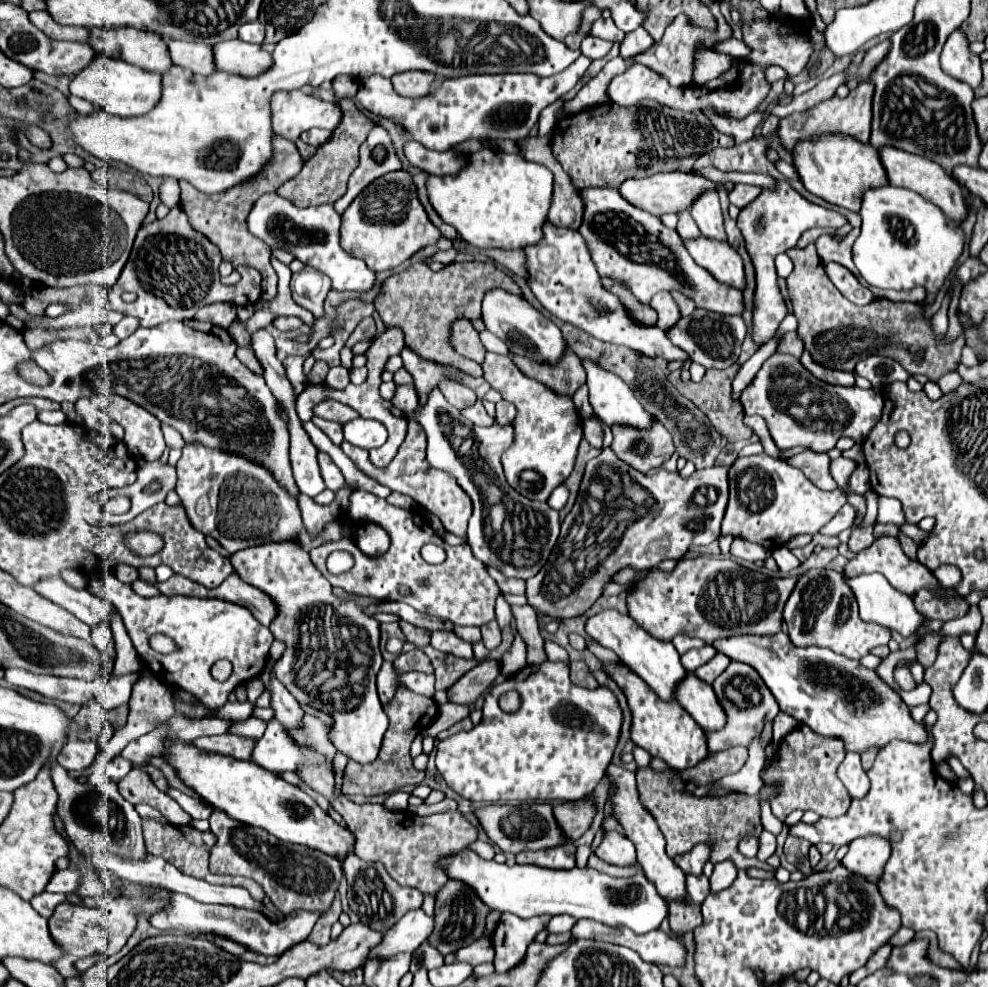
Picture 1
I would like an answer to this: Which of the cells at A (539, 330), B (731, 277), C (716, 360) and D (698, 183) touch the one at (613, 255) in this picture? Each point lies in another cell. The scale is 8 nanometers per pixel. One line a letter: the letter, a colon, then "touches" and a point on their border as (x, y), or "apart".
A: apart
B: touches (707, 270)
C: touches (718, 313)
D: touches (635, 206)

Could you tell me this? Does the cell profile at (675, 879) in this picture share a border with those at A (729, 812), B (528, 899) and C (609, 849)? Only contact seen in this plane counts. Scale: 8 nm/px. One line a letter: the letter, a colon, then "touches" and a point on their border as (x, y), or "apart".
A: touches (653, 817)
B: touches (653, 885)
C: touches (634, 846)

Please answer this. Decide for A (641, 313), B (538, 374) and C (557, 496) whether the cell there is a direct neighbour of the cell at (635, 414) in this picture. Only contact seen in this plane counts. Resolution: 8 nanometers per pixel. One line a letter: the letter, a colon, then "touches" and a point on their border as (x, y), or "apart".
A: apart
B: touches (585, 371)
C: apart

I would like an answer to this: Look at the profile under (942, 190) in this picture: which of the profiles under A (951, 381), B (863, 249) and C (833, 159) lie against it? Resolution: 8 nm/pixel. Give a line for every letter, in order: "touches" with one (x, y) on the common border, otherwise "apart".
A: apart
B: touches (928, 200)
C: touches (883, 166)

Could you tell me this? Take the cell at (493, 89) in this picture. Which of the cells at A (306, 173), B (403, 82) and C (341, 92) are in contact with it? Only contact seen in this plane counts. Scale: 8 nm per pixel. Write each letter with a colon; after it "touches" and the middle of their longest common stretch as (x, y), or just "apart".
A: touches (372, 115)
B: touches (407, 96)
C: touches (357, 87)

